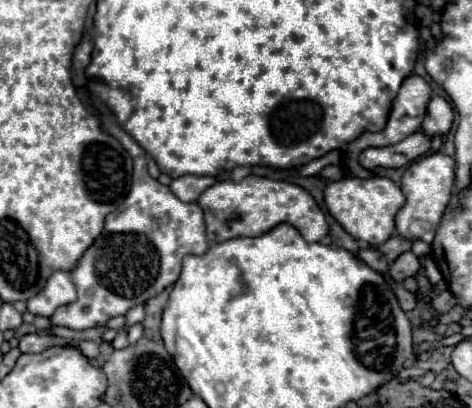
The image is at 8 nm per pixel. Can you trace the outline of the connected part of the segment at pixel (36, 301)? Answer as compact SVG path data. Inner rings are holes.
M56 270L46 286L32 296L26 306L32 314L40 314L40 316L52 316L52 312L60 306L60 304L68 304L68 300L76 300L76 288L72 284L70 272L66 270Z

